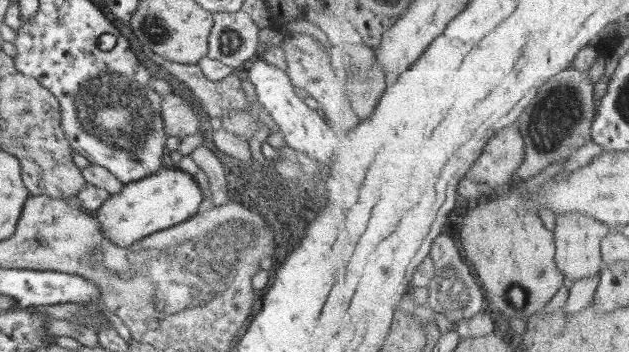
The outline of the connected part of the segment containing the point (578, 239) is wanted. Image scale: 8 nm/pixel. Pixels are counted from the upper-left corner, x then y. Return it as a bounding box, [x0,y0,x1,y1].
[555,212,611,283]

